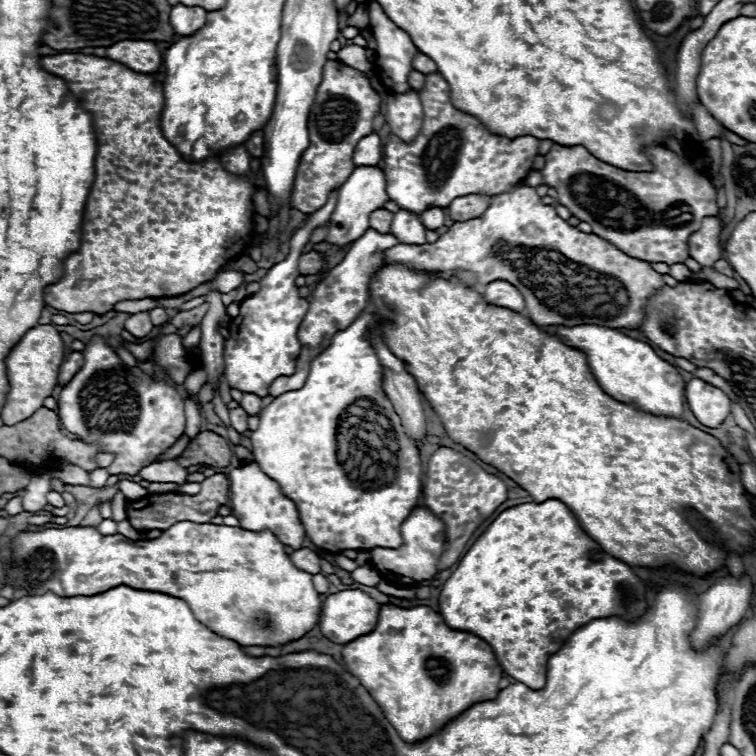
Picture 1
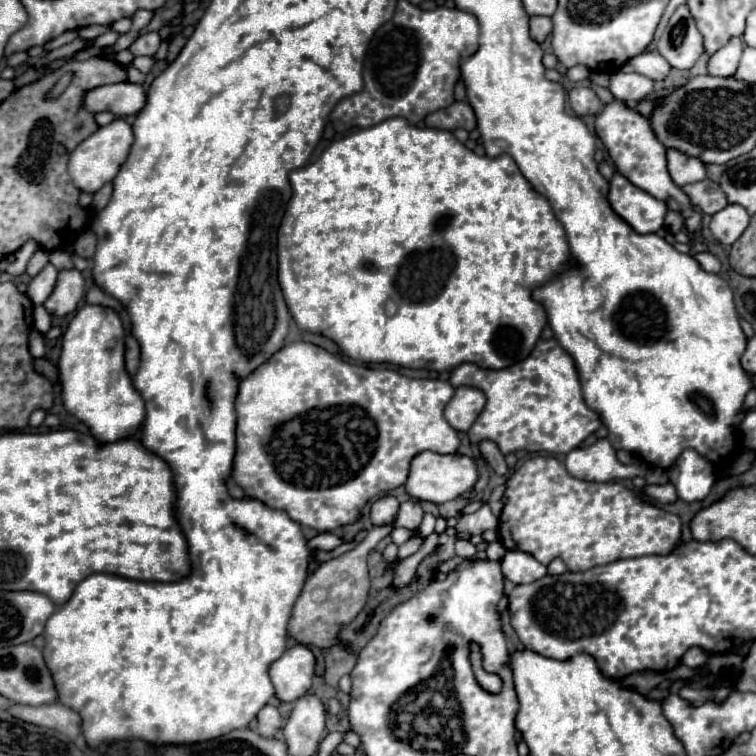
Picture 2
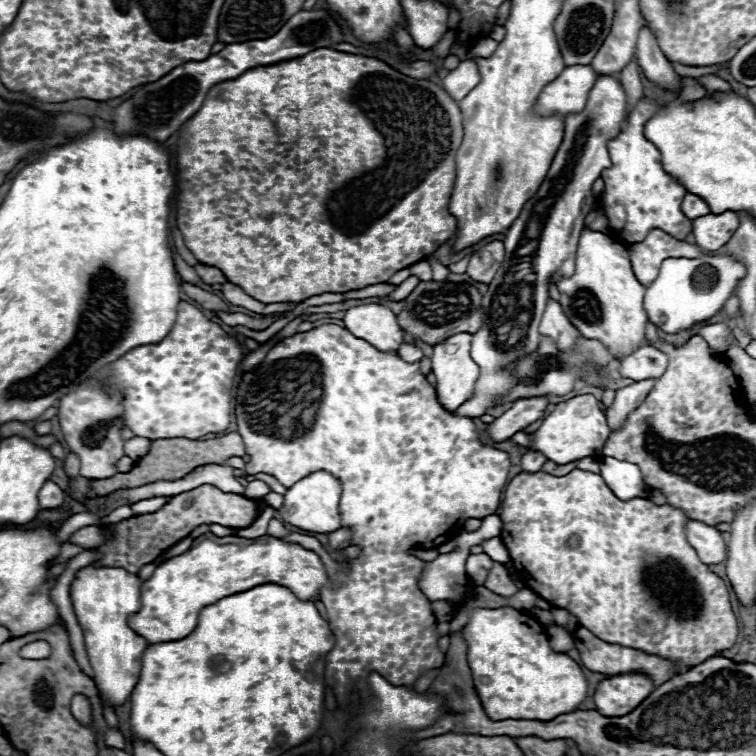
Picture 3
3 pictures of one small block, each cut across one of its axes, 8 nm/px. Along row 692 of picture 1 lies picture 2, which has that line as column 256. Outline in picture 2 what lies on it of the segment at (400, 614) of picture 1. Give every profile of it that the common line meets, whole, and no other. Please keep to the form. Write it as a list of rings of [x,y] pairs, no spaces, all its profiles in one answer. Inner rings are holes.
[[[292,342],[286,344],[282,350],[278,350],[268,362],[264,362],[258,370],[254,370],[250,376],[246,376],[240,384],[238,398],[236,398],[236,414],[238,414],[238,428],[236,428],[236,458],[234,458],[234,470],[232,478],[234,482],[252,498],[262,500],[270,508],[286,510],[292,520],[316,528],[320,532],[332,532],[340,526],[348,526],[360,520],[362,508],[378,494],[384,494],[392,488],[402,486],[404,480],[404,466],[412,462],[412,458],[424,450],[432,450],[438,454],[454,454],[460,446],[458,432],[446,422],[444,418],[444,406],[454,396],[454,386],[444,380],[418,380],[418,378],[406,378],[395,370],[386,367],[375,367],[349,363],[330,352],[322,350],[316,344],[310,342]]]

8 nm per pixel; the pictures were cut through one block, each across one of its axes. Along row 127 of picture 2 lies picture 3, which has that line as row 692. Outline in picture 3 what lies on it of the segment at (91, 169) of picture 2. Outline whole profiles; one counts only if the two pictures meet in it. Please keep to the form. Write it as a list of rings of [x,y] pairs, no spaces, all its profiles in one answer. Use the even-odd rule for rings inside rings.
[[[86,566],[78,570],[70,588],[74,612],[84,630],[96,686],[112,706],[120,706],[134,690],[142,666],[142,650],[148,646],[148,640],[128,626],[128,616],[140,610],[140,584],[142,580],[126,570]]]

